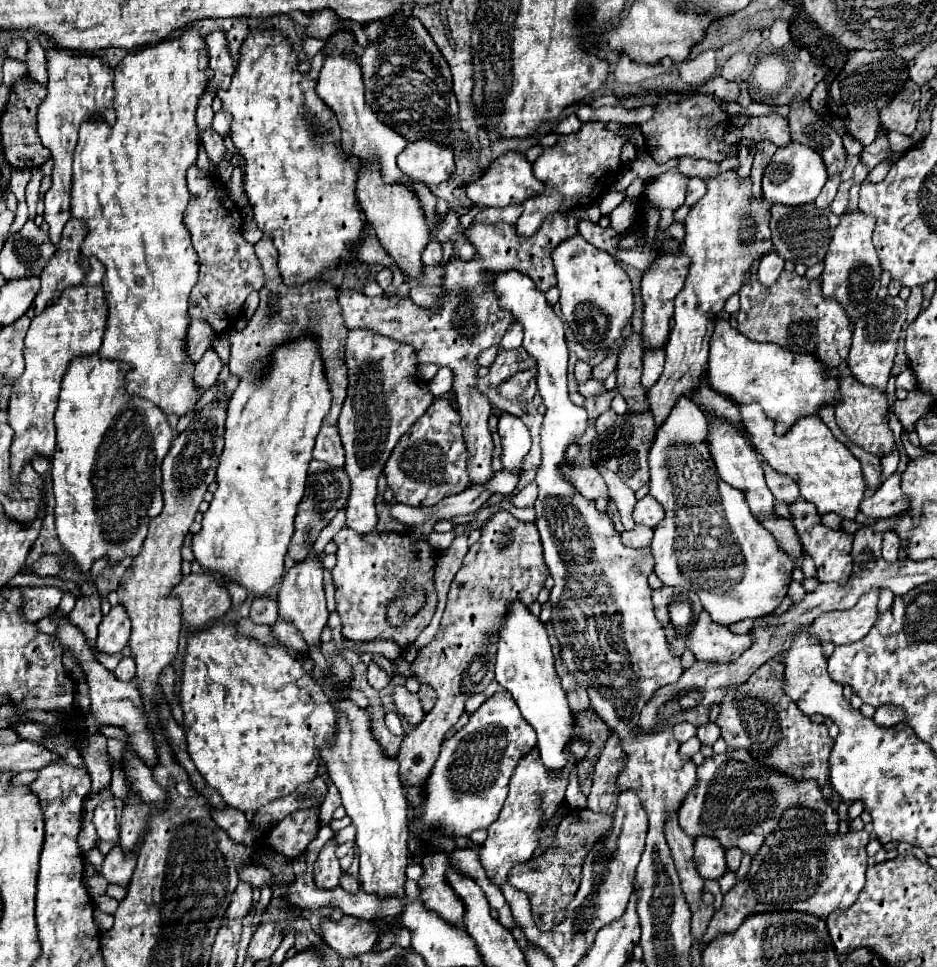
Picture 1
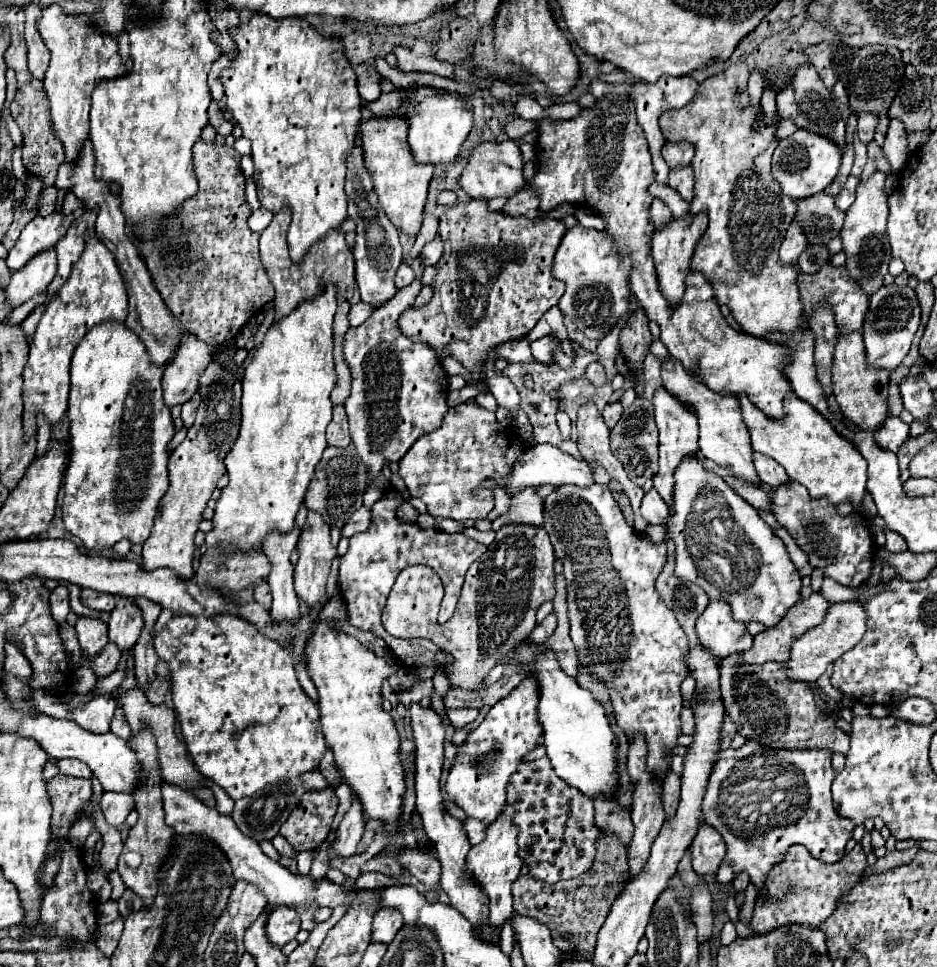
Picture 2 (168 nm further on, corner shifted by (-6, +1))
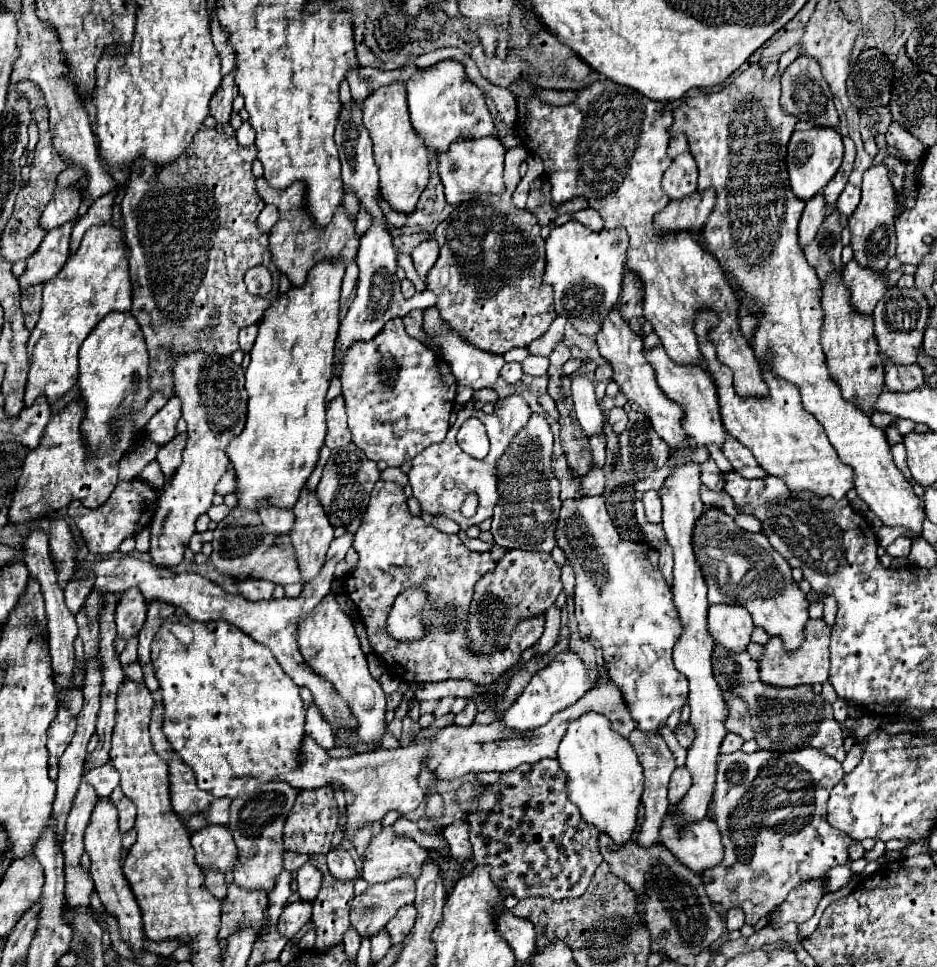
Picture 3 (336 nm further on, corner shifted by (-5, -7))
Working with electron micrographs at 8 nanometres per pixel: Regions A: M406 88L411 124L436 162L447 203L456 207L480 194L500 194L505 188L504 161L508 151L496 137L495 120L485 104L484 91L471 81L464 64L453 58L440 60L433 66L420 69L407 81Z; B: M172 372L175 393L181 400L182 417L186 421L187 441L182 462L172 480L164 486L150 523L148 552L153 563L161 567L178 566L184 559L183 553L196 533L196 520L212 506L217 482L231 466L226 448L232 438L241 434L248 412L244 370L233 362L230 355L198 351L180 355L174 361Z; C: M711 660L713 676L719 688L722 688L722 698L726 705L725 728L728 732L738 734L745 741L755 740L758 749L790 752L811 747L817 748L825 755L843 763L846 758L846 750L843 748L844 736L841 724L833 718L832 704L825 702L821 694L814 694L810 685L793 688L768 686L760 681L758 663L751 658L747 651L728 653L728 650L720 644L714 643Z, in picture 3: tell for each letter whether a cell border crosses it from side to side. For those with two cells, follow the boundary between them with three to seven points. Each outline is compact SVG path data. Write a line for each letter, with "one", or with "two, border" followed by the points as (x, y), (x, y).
A: two, border (495, 136), (461, 136), (445, 150), (435, 151), (431, 154)
B: one
C: one

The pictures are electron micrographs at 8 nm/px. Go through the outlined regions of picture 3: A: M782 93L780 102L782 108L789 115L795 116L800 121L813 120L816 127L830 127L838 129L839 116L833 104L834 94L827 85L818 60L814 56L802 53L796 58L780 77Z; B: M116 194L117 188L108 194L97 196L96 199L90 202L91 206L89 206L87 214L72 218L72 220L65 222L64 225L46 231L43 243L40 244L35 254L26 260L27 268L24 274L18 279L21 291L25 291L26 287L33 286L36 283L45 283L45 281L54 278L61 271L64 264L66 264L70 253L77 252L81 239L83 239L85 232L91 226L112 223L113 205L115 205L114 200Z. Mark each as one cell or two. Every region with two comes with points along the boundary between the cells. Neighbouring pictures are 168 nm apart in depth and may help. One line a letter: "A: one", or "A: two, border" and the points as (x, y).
A: one
B: two, border (78, 217), (70, 233), (70, 252)

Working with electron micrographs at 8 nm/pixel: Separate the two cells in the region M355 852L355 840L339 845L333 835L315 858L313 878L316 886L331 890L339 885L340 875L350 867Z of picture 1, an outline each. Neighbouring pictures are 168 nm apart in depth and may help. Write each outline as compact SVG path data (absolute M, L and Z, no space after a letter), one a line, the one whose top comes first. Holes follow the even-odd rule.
M333 835L315 858L313 878L316 886L325 890L331 890L339 885L340 875L343 872L337 856L338 846L339 844Z
M355 840L348 841L343 845L337 847L337 856L339 863L341 863L341 869L345 872L350 867L350 864L353 862L354 854L356 852Z

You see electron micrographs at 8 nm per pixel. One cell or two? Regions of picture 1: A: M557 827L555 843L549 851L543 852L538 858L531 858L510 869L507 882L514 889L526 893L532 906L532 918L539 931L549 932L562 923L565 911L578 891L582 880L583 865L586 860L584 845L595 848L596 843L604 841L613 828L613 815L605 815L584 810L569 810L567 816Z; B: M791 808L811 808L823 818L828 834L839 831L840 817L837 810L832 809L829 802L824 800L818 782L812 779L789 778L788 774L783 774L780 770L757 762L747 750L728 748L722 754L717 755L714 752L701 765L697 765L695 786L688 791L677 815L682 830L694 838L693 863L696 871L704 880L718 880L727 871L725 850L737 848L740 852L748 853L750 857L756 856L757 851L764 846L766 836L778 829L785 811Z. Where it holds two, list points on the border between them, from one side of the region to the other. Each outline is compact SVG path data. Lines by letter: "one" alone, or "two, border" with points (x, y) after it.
A: one
B: two, border (694, 838), (700, 834), (714, 836), (725, 849)

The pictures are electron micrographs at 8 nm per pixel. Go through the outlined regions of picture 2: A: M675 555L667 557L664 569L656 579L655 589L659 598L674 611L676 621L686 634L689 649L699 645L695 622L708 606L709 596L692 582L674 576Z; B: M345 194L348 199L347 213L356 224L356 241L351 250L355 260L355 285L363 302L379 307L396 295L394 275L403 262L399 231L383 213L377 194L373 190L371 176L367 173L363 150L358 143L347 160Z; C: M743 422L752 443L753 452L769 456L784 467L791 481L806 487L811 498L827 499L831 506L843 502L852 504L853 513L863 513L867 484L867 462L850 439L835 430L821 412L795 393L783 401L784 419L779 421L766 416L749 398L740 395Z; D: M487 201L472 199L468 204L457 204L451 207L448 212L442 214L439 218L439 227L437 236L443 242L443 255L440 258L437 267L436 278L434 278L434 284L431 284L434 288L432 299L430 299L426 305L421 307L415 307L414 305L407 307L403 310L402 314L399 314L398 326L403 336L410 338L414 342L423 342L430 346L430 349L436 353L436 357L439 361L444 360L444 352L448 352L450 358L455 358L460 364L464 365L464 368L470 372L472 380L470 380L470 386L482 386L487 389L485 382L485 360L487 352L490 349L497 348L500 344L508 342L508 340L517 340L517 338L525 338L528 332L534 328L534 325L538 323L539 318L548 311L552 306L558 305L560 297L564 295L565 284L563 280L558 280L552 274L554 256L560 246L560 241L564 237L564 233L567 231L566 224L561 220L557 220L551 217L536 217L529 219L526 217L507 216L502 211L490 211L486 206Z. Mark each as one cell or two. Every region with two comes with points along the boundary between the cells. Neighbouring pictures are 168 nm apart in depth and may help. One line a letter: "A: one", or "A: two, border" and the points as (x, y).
A: one
B: one
C: one
D: one

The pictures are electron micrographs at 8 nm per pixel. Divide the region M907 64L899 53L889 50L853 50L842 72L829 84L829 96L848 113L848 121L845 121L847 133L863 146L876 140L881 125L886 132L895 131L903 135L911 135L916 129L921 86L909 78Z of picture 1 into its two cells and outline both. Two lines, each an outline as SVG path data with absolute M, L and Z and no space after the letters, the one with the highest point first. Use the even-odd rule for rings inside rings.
M853 50L842 72L829 84L829 96L845 107L848 113L848 121L845 121L847 133L862 142L863 146L876 140L881 126L880 111L891 103L909 79L907 64L899 53L889 50Z
M912 78L907 79L902 90L879 113L881 125L886 132L895 131L911 135L919 118L920 98L921 86L913 82Z

